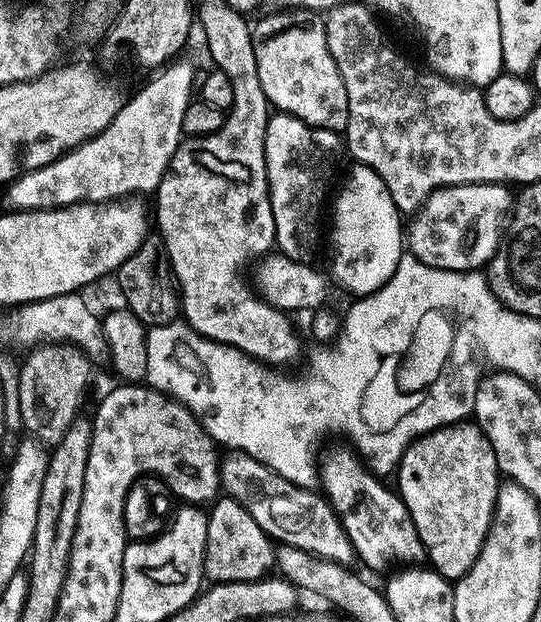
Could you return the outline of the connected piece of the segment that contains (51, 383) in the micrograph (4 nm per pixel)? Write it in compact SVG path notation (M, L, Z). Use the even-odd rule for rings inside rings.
M45 342L34 347L33 352L20 365L17 377L19 378L19 408L21 410L21 423L24 431L30 437L38 438L46 445L52 446L63 438L67 426L82 411L81 399L85 396L85 387L89 384L89 368L91 361L75 344L66 342Z

